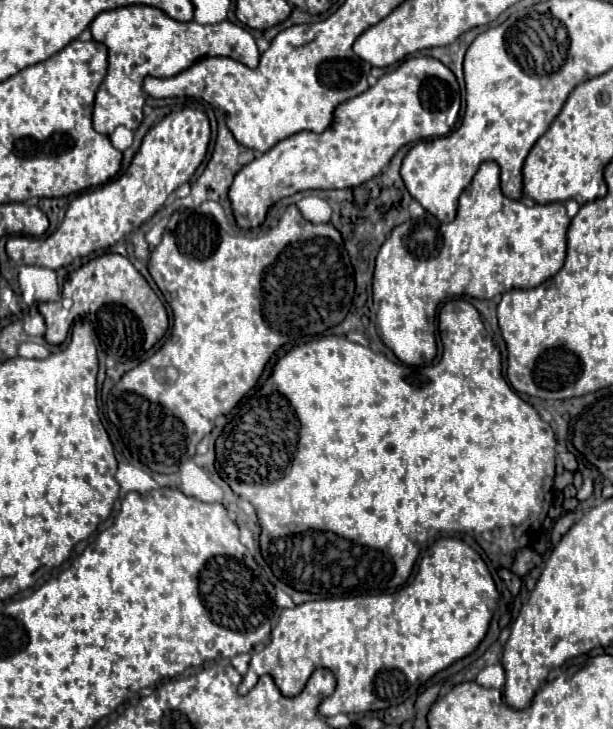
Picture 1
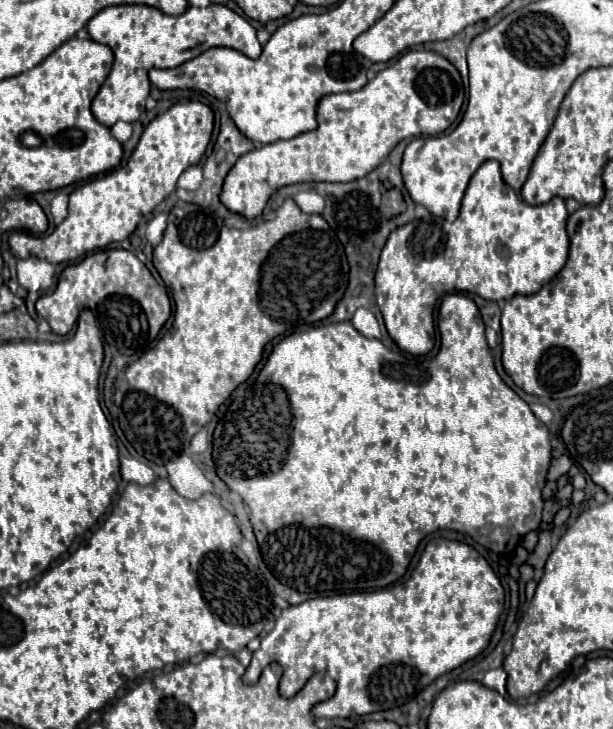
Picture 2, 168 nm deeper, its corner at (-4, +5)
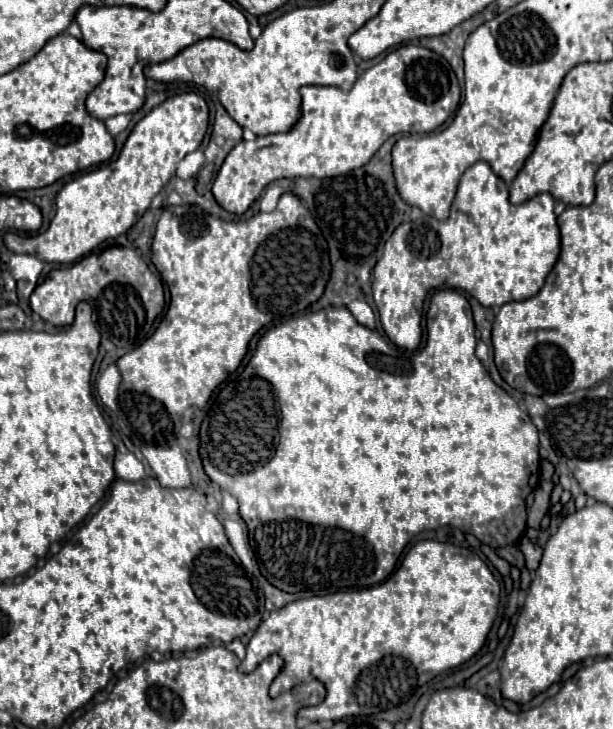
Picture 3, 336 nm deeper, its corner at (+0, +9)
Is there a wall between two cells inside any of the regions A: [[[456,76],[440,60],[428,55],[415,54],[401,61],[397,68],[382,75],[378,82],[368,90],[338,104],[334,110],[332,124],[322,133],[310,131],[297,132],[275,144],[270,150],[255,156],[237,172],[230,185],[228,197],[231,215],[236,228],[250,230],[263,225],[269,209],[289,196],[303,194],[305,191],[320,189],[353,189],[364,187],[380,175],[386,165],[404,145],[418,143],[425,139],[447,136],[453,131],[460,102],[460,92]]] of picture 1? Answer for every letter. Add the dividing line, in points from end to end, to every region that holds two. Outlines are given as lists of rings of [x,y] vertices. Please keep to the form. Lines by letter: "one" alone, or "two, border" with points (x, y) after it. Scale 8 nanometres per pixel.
A: one

